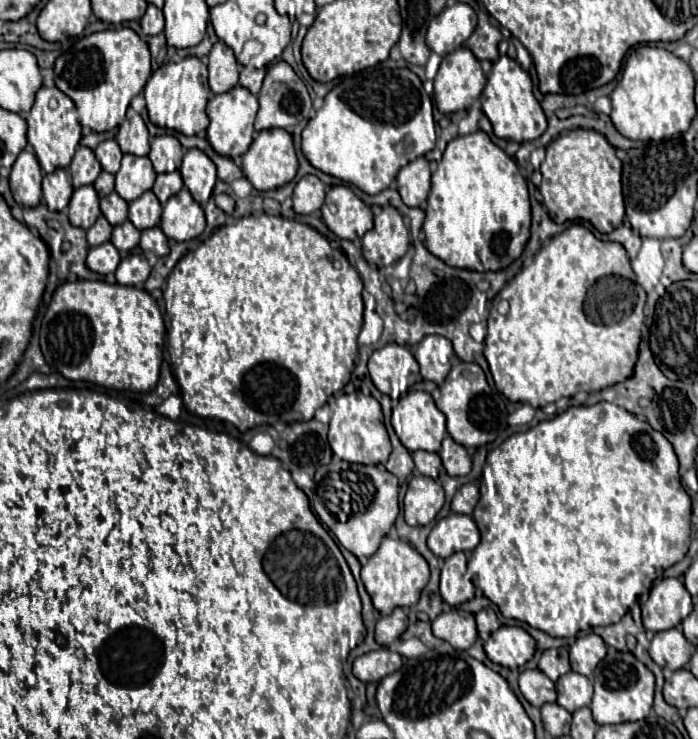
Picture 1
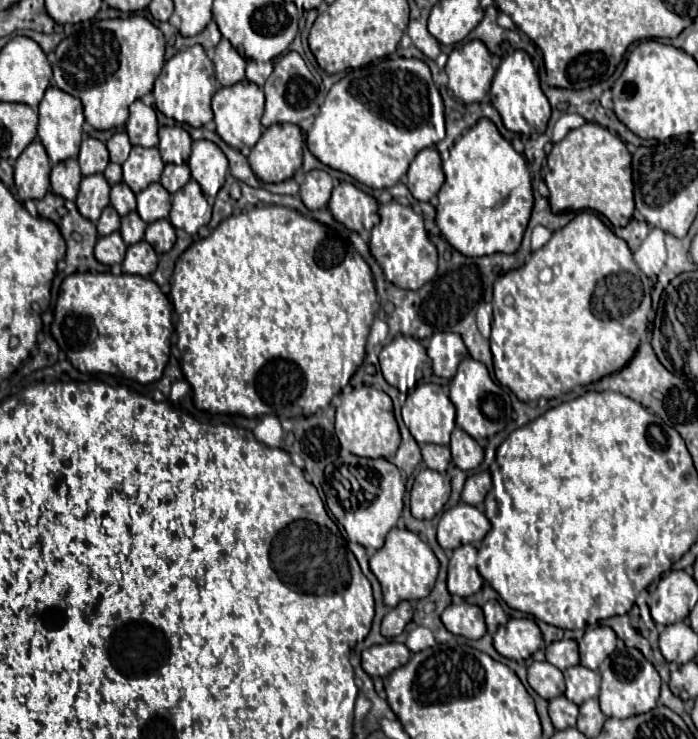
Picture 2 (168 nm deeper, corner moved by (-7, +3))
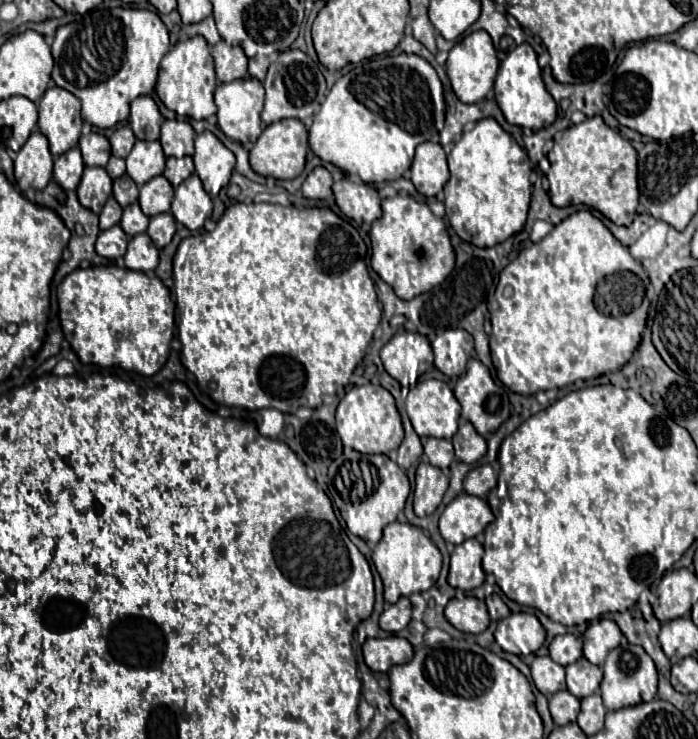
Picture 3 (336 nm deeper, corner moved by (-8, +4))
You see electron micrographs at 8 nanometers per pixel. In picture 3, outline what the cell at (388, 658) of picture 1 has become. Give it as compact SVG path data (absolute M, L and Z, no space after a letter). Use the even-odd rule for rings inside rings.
M399 636L389 638L373 638L363 644L365 664L373 672L387 672L391 666L409 662L413 658L413 646Z

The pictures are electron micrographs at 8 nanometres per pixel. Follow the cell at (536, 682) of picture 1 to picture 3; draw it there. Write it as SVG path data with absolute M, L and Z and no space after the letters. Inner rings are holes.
M549 656L535 658L531 664L531 676L537 690L545 696L551 696L565 688L565 668L553 662Z

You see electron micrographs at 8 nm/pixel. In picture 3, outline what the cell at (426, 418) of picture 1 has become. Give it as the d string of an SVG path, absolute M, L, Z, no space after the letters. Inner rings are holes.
M423 380L413 386L405 400L405 410L421 438L433 436L451 440L457 432L461 406L451 388L441 380Z

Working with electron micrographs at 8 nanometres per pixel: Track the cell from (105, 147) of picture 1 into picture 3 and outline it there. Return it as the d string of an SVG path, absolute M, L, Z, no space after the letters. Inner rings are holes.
M121 126L113 132L113 136L109 138L111 142L111 152L113 156L117 158L127 158L127 154L131 152L133 144L135 144L135 136L133 136L133 130L129 126Z

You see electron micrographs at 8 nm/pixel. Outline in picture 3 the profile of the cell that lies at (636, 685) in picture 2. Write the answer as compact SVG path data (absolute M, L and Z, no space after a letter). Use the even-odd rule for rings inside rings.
M623 644L609 652L605 666L603 666L603 682L601 682L601 696L607 710L621 710L629 706L637 706L643 702L651 702L657 696L657 670L653 660L641 646Z

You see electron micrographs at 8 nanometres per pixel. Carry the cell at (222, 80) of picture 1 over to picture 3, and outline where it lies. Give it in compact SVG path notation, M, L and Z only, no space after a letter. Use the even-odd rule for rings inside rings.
M219 42L211 48L219 82L233 82L247 76L247 56L239 46Z

